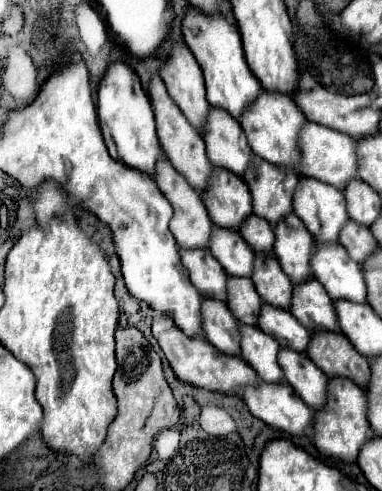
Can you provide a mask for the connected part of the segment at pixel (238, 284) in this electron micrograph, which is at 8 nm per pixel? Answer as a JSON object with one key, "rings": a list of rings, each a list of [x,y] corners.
{"rings":[[[227,276],[227,306],[239,322],[249,326],[257,324],[261,296],[257,294],[251,278]]]}

